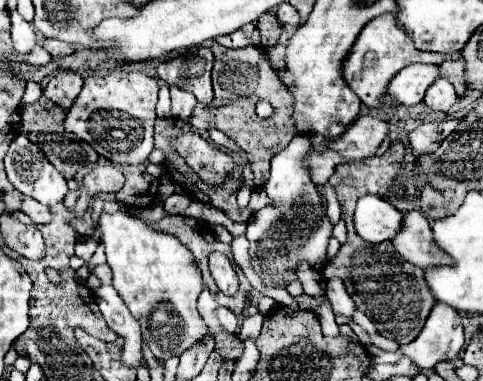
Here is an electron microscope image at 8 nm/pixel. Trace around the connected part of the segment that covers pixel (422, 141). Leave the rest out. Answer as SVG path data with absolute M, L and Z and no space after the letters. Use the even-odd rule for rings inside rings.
M443 120L443 122L423 122L419 128L409 132L409 146L413 154L431 154L439 148L439 144L457 128L459 120Z

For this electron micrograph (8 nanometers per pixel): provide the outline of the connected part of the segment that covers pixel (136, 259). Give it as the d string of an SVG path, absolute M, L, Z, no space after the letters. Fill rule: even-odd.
M103 212L99 216L103 232L101 244L105 246L107 264L113 272L113 286L141 324L143 340L157 360L179 356L193 346L203 334L207 324L197 312L197 296L201 294L201 270L193 254L175 236L165 232L151 232L129 212Z

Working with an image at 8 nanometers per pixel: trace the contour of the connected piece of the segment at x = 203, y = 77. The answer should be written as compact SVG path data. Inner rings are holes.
M199 48L193 54L179 56L165 64L159 64L157 74L169 86L189 90L195 94L199 102L205 104L213 100L211 68L213 68L213 52L209 48Z

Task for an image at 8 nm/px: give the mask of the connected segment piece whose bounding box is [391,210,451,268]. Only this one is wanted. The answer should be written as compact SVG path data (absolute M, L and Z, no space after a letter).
M411 210L403 214L403 224L401 230L395 234L395 238L391 240L395 250L411 264L419 266L419 268L427 268L427 266L441 266L451 262L451 258L447 258L443 254L443 250L439 250L431 238L431 226L425 218L425 214L421 210Z

